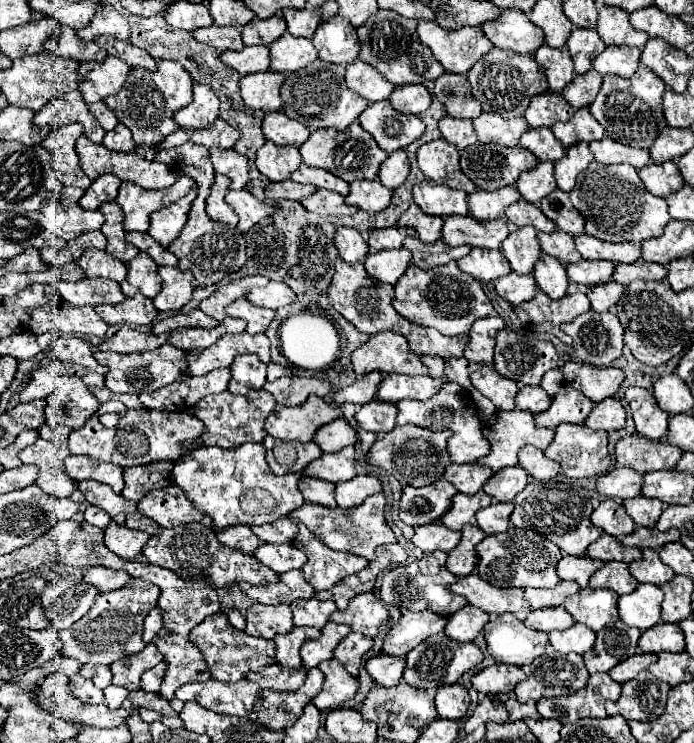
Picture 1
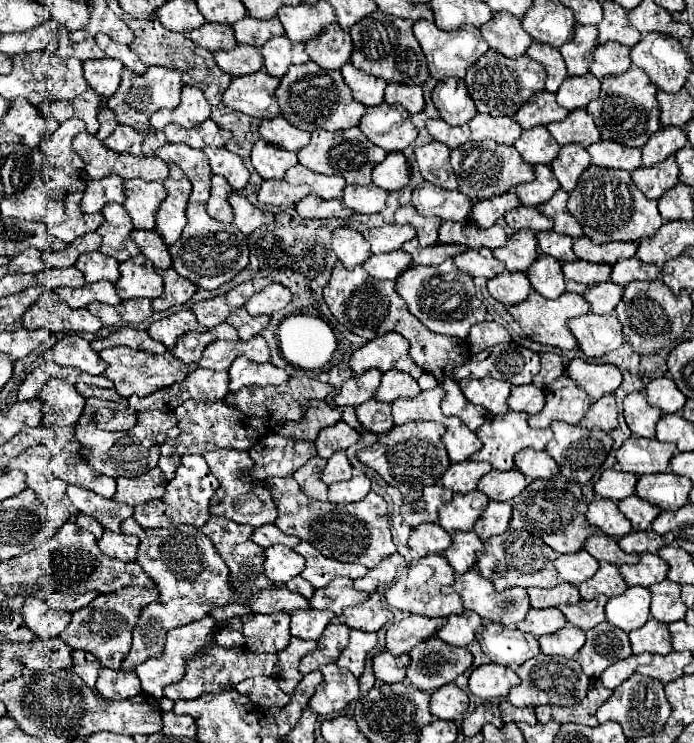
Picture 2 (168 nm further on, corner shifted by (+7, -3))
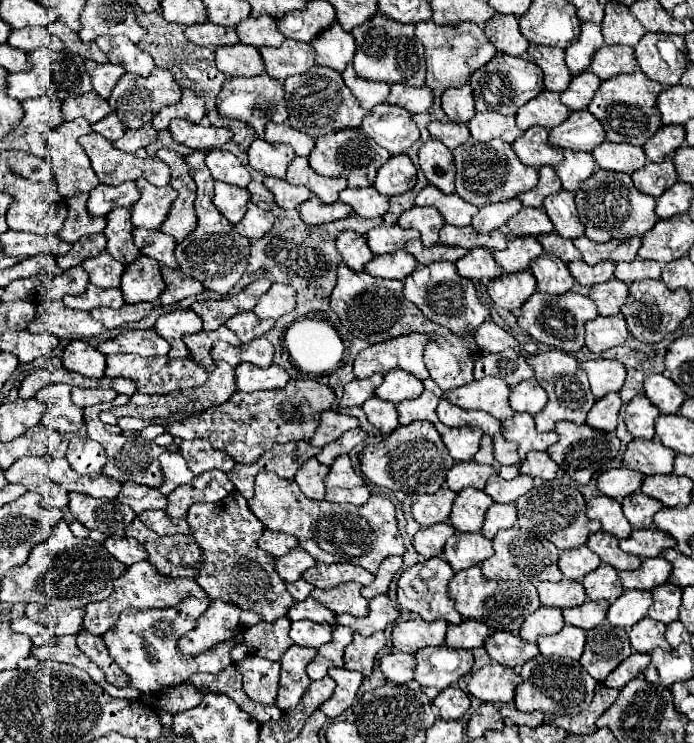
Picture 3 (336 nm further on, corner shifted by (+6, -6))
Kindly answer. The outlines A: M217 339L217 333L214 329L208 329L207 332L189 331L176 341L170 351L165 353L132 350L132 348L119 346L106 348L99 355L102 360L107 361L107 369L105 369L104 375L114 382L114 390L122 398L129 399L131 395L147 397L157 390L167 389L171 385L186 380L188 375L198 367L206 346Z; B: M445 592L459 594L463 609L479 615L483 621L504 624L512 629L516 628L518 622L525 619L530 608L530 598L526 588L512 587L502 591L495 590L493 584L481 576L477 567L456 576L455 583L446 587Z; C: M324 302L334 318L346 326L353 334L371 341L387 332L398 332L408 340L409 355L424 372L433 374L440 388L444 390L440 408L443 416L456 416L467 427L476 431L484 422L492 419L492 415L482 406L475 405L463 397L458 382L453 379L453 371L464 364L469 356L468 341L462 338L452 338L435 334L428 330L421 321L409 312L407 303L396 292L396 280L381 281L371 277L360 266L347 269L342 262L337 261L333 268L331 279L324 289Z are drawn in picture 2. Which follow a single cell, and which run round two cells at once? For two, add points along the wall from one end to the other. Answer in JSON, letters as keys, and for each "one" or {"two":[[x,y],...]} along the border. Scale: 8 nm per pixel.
{"A":{"two":[[169,351],[180,361],[189,364],[192,362],[197,363]]},"B":"one","C":"one"}

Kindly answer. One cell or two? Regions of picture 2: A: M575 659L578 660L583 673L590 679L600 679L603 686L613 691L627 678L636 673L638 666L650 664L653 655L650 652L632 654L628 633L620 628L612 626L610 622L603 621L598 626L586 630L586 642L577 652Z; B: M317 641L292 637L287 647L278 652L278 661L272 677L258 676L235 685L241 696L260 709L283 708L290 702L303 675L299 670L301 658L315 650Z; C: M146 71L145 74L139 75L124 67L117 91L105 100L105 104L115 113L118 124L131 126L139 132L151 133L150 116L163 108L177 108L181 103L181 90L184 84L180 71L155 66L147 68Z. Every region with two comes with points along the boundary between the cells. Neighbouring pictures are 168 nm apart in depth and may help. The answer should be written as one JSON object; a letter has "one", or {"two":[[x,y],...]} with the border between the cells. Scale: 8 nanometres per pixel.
{"A":{"two":[[631,652],[627,657],[619,659],[610,665],[600,675],[600,678]]},"B":{"two":[[272,676],[278,687],[289,696]]},"C":"one"}

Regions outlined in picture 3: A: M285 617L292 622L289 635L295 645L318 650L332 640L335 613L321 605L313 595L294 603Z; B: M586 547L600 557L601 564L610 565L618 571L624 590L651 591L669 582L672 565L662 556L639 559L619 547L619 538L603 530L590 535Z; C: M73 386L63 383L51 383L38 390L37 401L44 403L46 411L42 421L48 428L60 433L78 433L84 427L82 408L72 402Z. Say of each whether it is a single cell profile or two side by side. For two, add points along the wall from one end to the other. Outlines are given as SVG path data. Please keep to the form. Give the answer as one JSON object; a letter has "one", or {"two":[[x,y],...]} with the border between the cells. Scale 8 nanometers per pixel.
{"A":{"two":[[292,622],[297,619],[309,619],[316,622],[329,623],[333,627]]},"B":{"two":[[642,560],[636,568],[618,571]]},"C":"one"}

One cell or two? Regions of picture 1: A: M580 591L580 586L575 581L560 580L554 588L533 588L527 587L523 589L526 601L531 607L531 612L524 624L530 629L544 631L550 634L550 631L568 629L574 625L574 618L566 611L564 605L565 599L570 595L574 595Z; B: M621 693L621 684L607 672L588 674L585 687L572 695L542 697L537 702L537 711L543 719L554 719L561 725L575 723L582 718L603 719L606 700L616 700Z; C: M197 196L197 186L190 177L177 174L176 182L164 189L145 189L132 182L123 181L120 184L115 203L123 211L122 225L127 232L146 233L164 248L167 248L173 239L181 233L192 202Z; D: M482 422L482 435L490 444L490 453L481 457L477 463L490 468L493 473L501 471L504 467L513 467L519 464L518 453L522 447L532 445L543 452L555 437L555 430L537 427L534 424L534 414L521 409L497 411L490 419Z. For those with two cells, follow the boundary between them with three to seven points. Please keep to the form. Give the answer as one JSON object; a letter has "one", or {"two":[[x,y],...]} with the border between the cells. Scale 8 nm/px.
{"A":{"two":[[562,606],[558,605],[531,610]]},"B":"one","C":{"two":[[194,186],[182,198],[155,210],[149,216],[148,231]]},"D":"one"}

